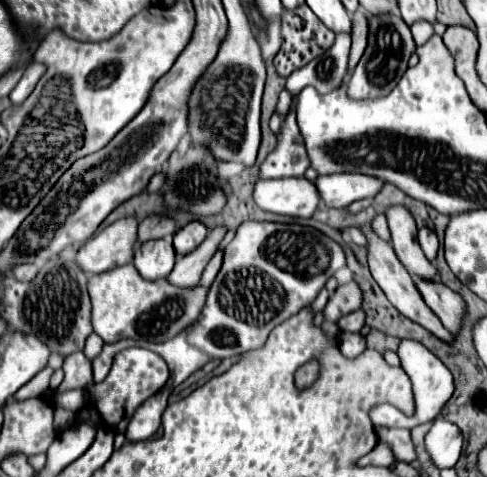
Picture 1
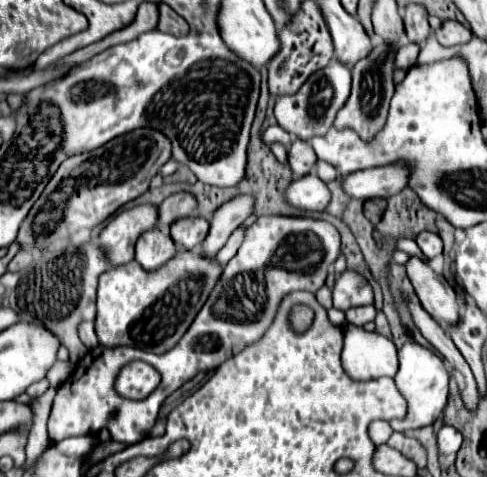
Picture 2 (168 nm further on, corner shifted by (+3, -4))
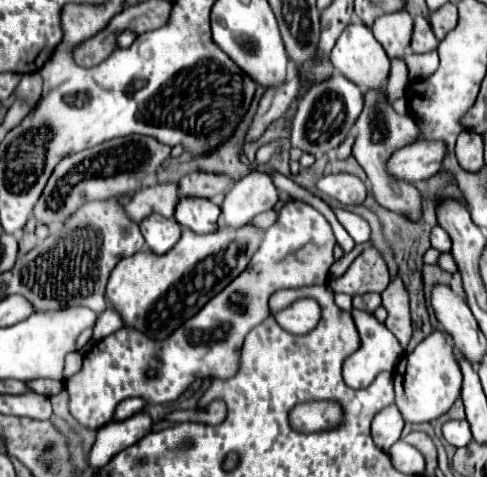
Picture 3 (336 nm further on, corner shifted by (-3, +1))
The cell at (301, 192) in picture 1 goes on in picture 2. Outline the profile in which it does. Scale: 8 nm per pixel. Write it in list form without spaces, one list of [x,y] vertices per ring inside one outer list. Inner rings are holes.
[[[316,174],[292,180],[290,186],[282,192],[282,196],[286,204],[304,212],[322,212],[330,202],[330,192]]]

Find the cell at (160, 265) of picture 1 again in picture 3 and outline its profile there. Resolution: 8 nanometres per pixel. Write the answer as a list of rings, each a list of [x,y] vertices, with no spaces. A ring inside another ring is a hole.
[[[152,213],[148,217],[144,217],[140,221],[140,231],[146,239],[146,245],[150,251],[162,255],[162,253],[168,253],[180,239],[180,225],[178,221],[172,217],[172,219],[166,219],[158,213]]]

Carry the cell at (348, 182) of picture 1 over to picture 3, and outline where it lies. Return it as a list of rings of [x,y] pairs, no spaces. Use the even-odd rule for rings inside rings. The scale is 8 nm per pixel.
[[[416,141],[404,149],[398,149],[388,161],[388,173],[410,183],[430,179],[442,169],[442,161],[448,155],[444,141]]]

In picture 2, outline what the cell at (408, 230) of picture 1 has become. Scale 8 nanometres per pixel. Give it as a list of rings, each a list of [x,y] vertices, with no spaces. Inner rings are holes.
[[[410,256],[406,262],[408,278],[420,298],[420,304],[432,318],[442,322],[458,322],[462,306],[456,302],[454,288],[446,282],[444,276],[438,276],[422,258]]]

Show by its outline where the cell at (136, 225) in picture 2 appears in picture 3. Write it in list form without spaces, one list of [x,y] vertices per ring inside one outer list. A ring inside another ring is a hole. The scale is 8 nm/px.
[[[158,183],[154,187],[138,189],[132,195],[130,203],[126,205],[126,213],[136,223],[140,223],[142,217],[150,213],[172,217],[176,203],[178,203],[178,183]]]

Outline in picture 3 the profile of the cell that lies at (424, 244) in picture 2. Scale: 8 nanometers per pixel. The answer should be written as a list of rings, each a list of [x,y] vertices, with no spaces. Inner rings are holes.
[[[436,225],[436,227],[432,229],[430,241],[432,241],[432,247],[434,247],[434,249],[438,249],[438,251],[442,251],[442,253],[450,251],[450,245],[452,245],[452,241],[450,241],[448,233],[446,233],[442,227],[438,227],[438,225]]]

